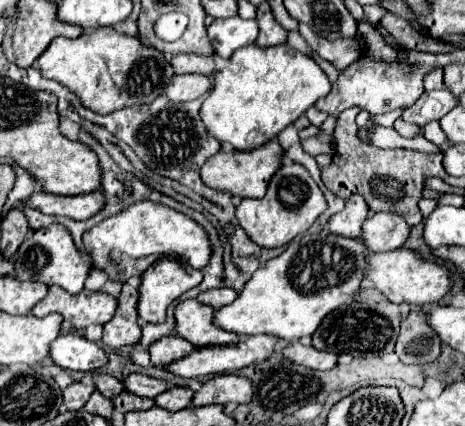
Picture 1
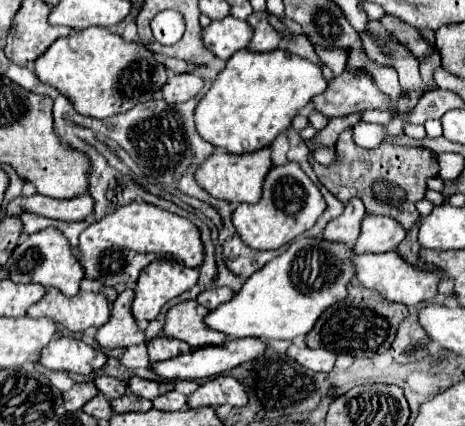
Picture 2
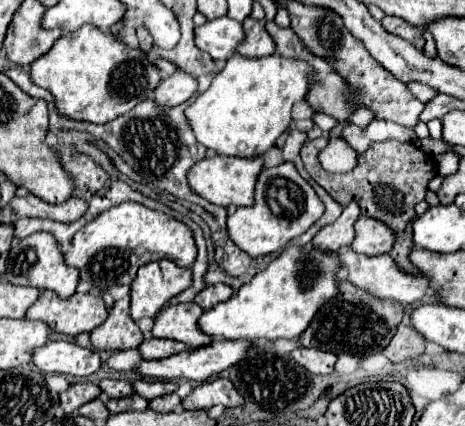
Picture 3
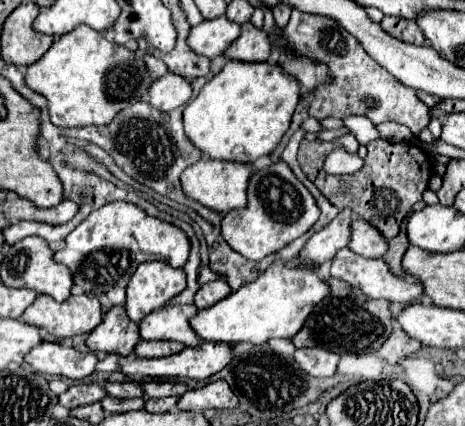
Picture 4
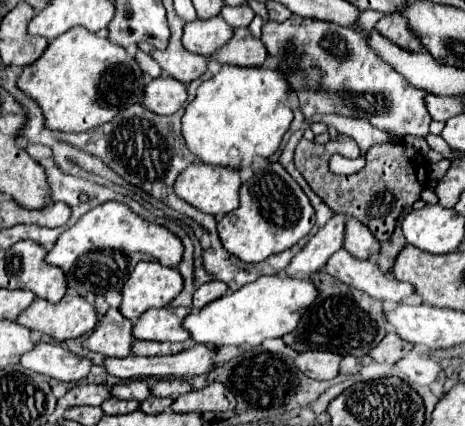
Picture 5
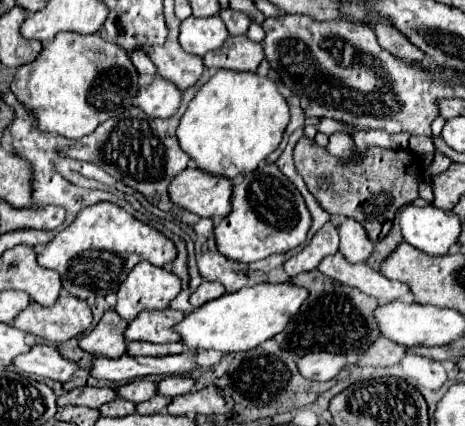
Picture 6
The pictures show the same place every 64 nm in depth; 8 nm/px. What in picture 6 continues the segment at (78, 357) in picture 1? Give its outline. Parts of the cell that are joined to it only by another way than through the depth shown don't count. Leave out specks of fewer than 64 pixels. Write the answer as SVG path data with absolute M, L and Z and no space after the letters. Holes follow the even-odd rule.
M34 344L30 348L30 352L18 356L12 362L12 366L20 372L52 378L58 382L66 382L78 370L78 366L74 362L60 356L58 348L46 346L46 344Z

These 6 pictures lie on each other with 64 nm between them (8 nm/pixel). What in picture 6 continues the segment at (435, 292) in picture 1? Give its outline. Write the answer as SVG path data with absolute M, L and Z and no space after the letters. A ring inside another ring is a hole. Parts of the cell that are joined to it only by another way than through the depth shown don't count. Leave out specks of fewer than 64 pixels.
M332 254L328 258L324 258L318 264L318 270L324 276L330 276L332 280L352 286L372 298L376 298L378 302L392 302L404 294L408 294L408 286L404 286L402 282L392 282L388 278L384 278L380 272L372 270L366 262L360 264L350 264L344 260L342 254Z

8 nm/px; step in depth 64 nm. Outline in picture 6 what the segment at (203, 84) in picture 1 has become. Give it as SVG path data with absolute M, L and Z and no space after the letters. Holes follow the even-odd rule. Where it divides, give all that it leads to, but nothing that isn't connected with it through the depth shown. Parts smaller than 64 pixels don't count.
M156 76L148 88L142 88L138 92L138 108L142 108L148 116L168 118L178 110L180 98L182 94L172 82Z

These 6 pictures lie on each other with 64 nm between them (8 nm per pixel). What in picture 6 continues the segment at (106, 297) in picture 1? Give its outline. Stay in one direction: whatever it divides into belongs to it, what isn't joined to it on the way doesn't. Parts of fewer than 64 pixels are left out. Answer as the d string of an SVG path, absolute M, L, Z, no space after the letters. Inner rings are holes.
M60 294L56 304L50 308L30 302L26 310L20 312L12 322L14 328L52 342L66 342L82 334L90 324L90 306L70 294Z

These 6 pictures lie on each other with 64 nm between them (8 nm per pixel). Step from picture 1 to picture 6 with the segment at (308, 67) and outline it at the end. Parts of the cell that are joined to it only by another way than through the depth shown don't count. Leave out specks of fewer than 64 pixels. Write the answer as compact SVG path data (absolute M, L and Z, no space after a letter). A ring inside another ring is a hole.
M218 70L188 104L176 136L180 148L194 160L198 170L234 180L238 174L256 170L278 148L288 122L288 104L278 90L276 76Z

